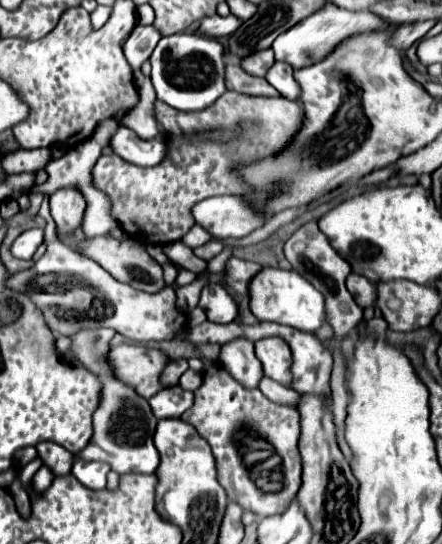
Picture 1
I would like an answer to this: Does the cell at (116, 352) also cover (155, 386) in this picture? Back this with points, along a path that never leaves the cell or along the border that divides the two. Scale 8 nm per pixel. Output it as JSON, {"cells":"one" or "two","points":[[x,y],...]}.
{"cells":"one","points":[[138,366]]}

